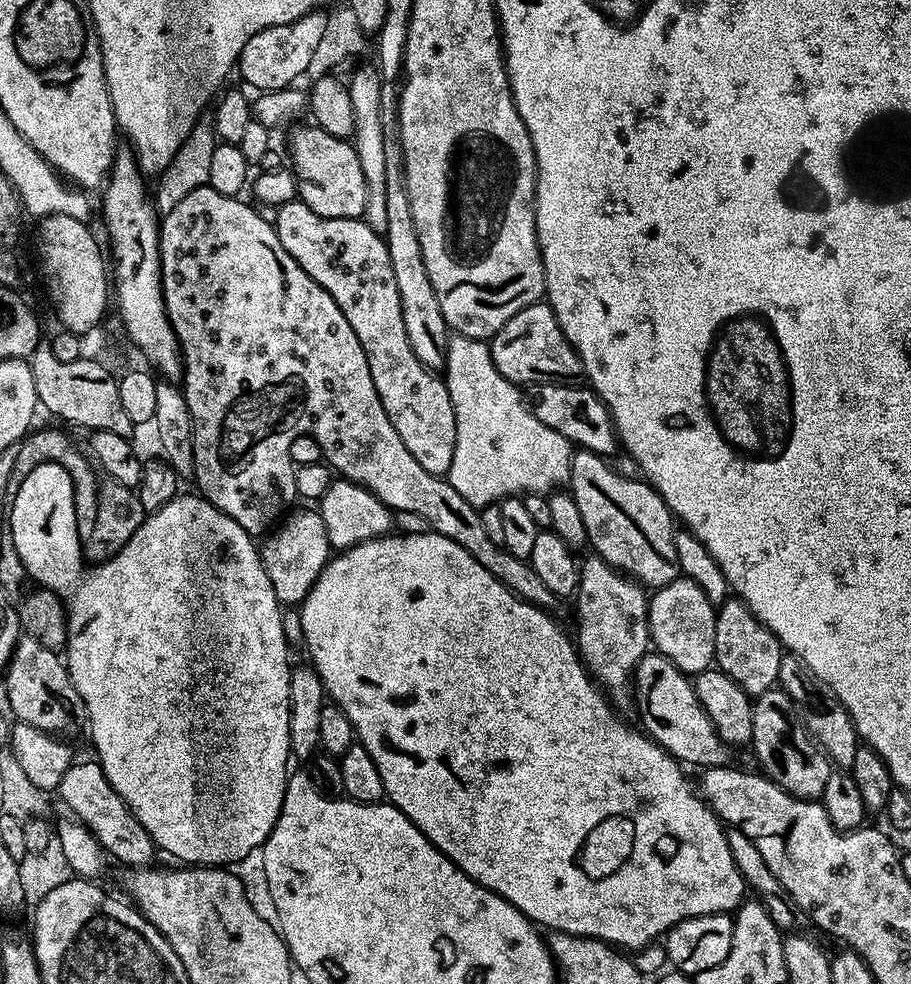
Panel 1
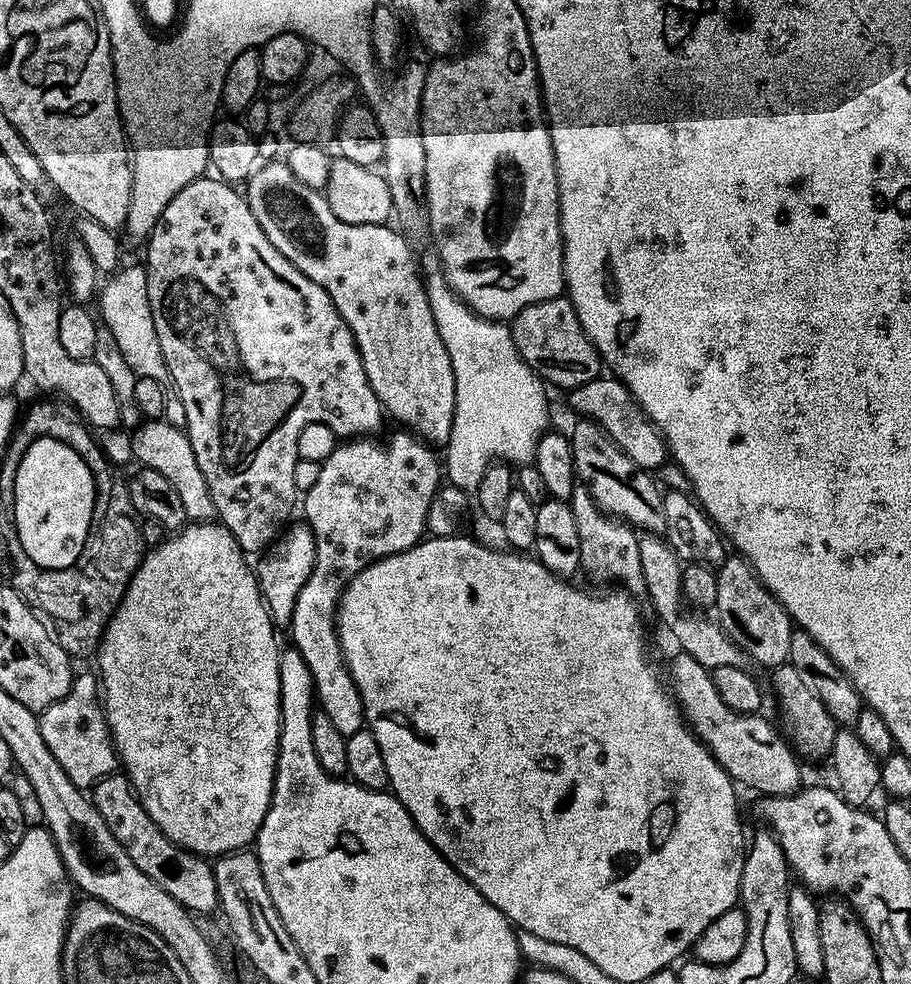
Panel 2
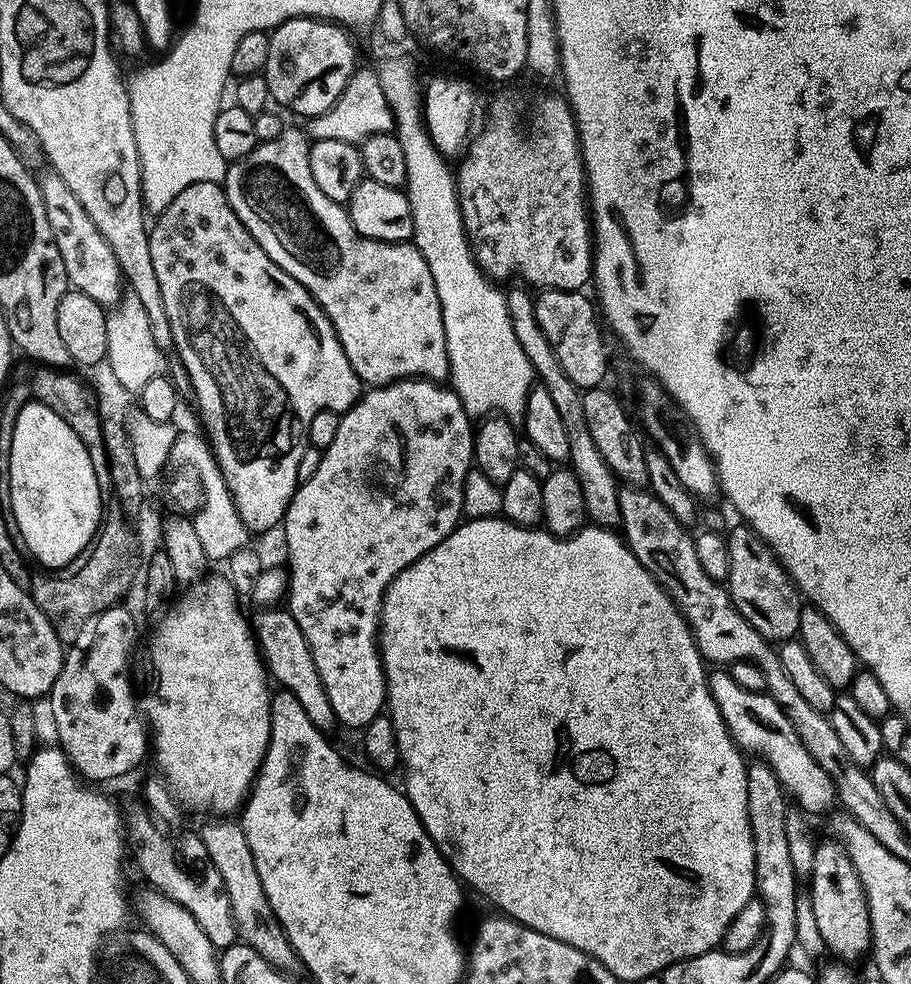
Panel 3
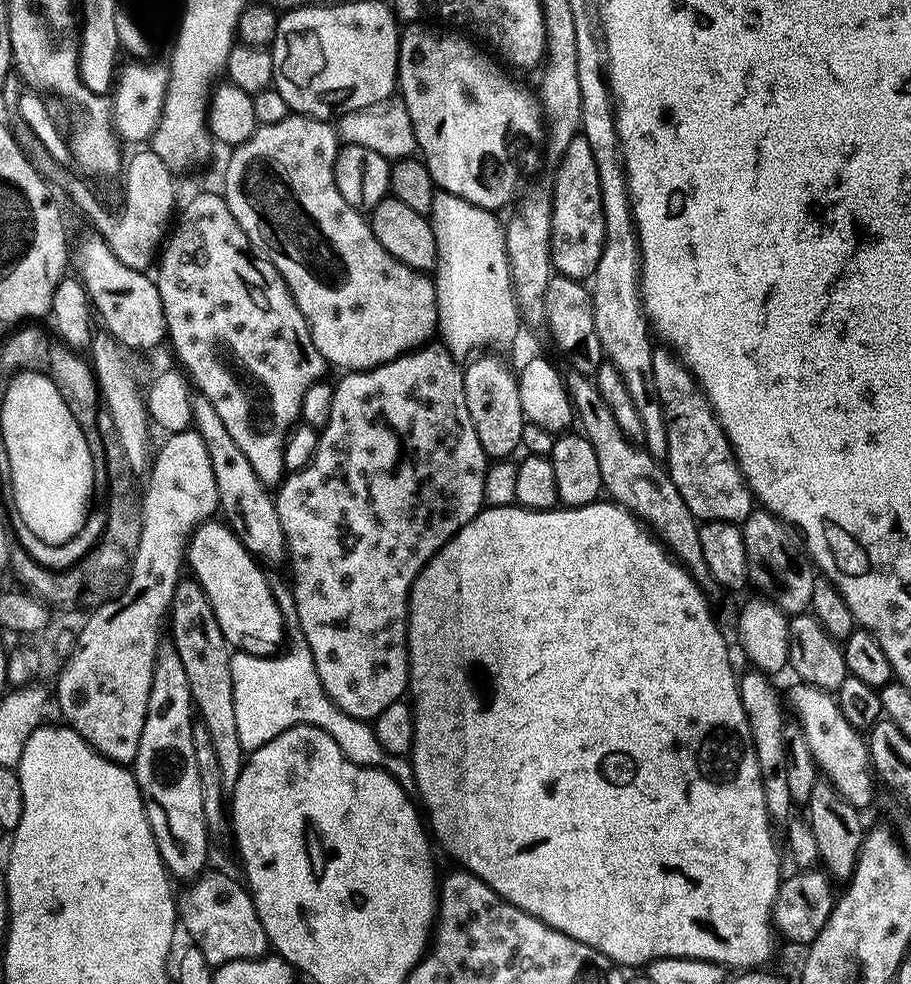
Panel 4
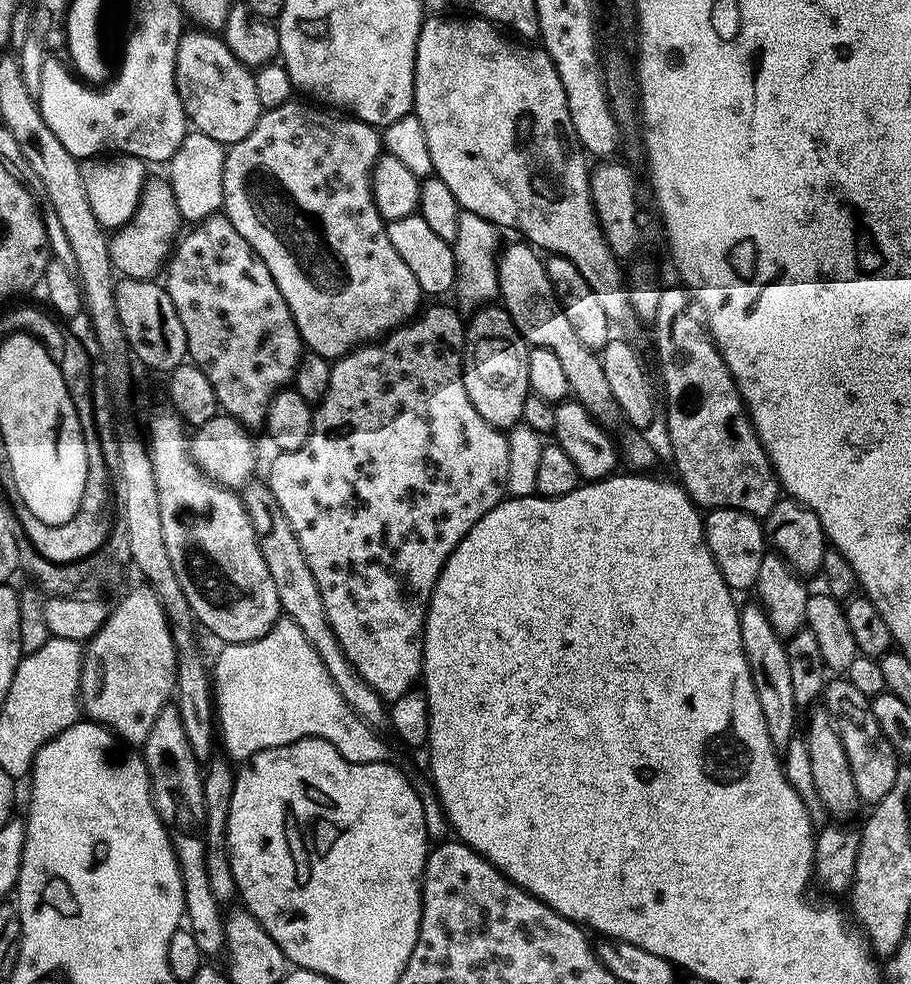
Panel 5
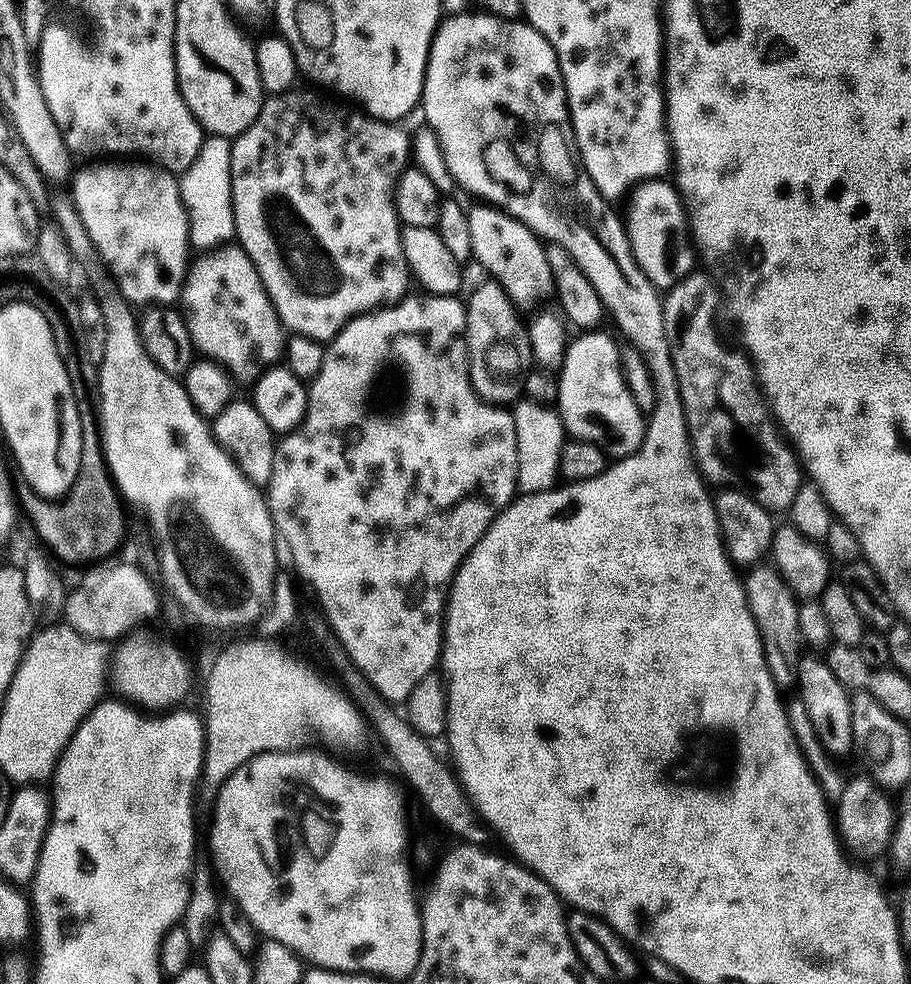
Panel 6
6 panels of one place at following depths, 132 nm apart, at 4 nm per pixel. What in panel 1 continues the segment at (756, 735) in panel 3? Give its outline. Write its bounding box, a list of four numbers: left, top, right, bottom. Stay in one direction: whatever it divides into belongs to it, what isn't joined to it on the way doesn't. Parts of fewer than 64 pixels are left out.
[634,650,733,770]

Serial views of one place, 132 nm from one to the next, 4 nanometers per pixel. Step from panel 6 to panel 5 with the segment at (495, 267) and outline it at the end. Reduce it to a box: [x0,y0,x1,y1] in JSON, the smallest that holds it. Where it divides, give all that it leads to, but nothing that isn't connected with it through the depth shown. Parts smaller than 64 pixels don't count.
[496,242,621,426]

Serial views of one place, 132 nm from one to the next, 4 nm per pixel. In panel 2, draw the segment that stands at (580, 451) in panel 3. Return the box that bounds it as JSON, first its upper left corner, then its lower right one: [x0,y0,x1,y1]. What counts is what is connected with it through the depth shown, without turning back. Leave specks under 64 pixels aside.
[567,483,643,598]

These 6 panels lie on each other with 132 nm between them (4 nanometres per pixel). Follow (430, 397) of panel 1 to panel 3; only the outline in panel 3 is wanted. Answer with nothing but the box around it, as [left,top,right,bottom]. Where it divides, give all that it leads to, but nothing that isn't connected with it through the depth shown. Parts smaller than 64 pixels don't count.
[222,126,450,386]

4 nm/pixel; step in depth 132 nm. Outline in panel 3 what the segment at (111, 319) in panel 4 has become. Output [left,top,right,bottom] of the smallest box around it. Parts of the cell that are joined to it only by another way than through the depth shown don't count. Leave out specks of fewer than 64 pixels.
[38,170,122,306]

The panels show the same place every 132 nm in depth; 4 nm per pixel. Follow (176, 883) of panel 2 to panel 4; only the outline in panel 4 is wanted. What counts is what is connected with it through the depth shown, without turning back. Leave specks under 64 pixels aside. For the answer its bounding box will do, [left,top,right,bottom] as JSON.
[178,871,269,965]

